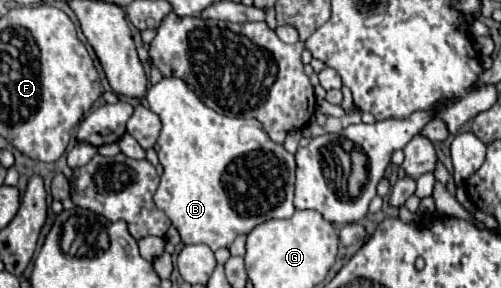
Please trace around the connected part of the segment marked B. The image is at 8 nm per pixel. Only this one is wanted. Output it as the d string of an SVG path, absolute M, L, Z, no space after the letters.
M166 77L158 85L152 85L146 99L150 109L162 119L158 157L164 173L154 195L154 203L168 215L184 243L204 243L216 251L220 247L230 247L238 235L248 235L256 225L268 219L284 219L294 213L294 155L282 145L270 141L256 119L226 117L212 111L178 77Z

